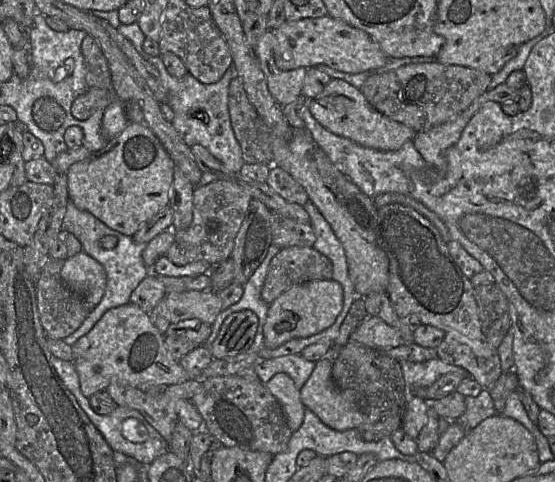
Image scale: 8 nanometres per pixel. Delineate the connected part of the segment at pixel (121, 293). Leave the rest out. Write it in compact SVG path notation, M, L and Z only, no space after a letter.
M69 197L62 230L73 234L79 240L82 250L104 267L107 277L105 291L99 304L75 332L63 339L66 344L72 345L86 335L109 309L130 303L132 292L151 270L146 267L142 258L146 243L135 242L133 236L126 236L109 228L91 213L78 209Z

